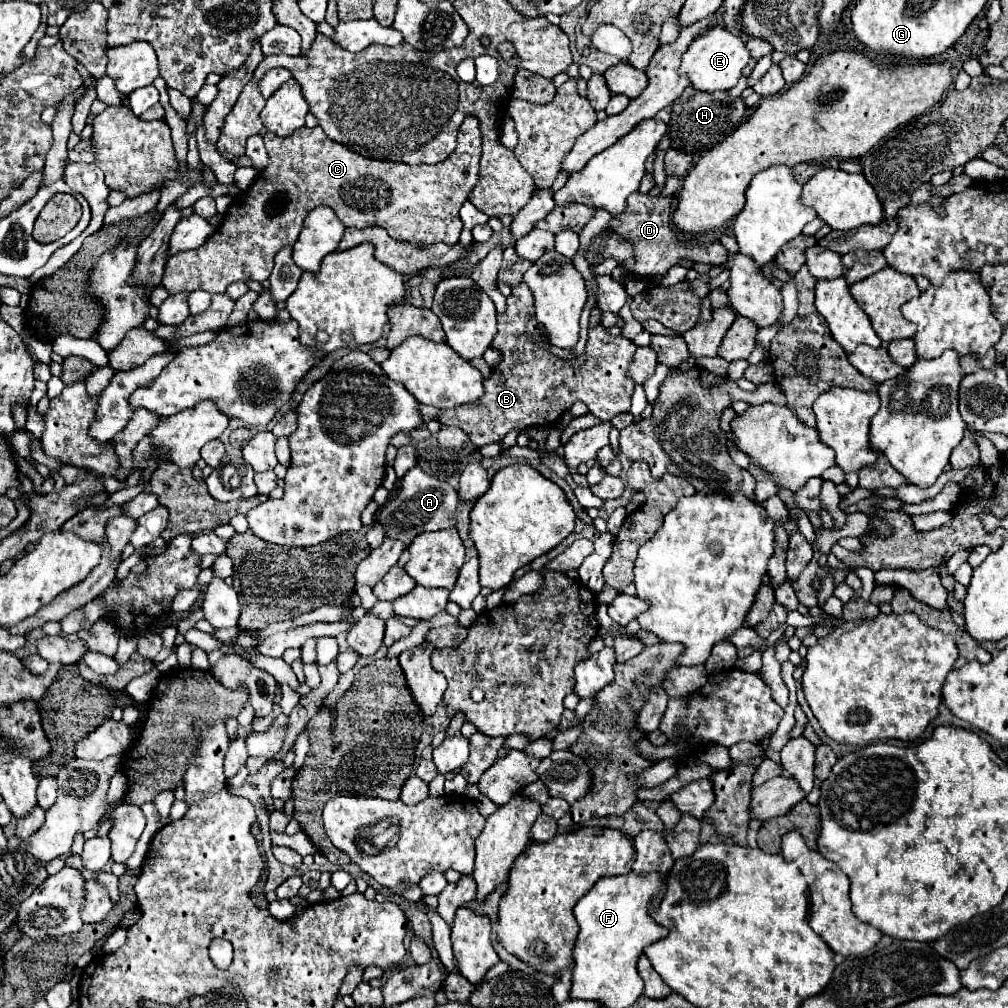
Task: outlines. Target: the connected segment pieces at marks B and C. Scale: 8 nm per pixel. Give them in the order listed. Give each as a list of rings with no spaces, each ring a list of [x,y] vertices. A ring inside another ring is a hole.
[[[522,283],[512,289],[506,313],[498,315],[498,333],[492,347],[496,347],[504,359],[484,381],[484,395],[480,401],[460,405],[452,411],[440,411],[436,421],[464,429],[470,441],[476,447],[482,447],[488,443],[498,443],[510,429],[552,427],[576,401],[586,403],[590,413],[602,421],[610,421],[614,415],[630,409],[634,383],[626,375],[626,369],[636,351],[632,341],[612,337],[602,325],[596,325],[588,331],[588,361],[582,367],[572,369],[570,363],[564,363],[562,359],[540,349],[536,341],[530,341],[528,333],[532,333],[536,341],[546,343],[546,337],[542,337],[542,329],[534,317],[532,293]]]
[[[466,117],[460,131],[458,131],[458,147],[456,151],[442,163],[436,165],[406,165],[406,163],[390,163],[390,161],[378,161],[362,157],[348,147],[330,141],[330,137],[320,127],[302,127],[294,131],[288,137],[278,137],[274,133],[264,135],[264,143],[268,149],[268,167],[264,167],[254,185],[246,191],[238,193],[222,223],[216,227],[216,231],[210,235],[210,239],[200,247],[192,251],[182,251],[166,261],[162,285],[170,295],[180,291],[196,291],[204,289],[208,293],[224,293],[226,287],[234,281],[264,281],[270,277],[274,267],[274,255],[284,245],[294,245],[298,239],[298,233],[302,229],[304,217],[318,205],[328,205],[334,209],[338,219],[344,223],[344,227],[356,227],[364,229],[368,225],[378,225],[388,231],[390,237],[400,241],[420,241],[424,245],[428,243],[448,243],[454,245],[460,239],[462,221],[458,215],[458,209],[468,199],[468,193],[474,189],[478,181],[478,165],[480,165],[480,153],[482,153],[482,133],[478,129],[476,117]]]

